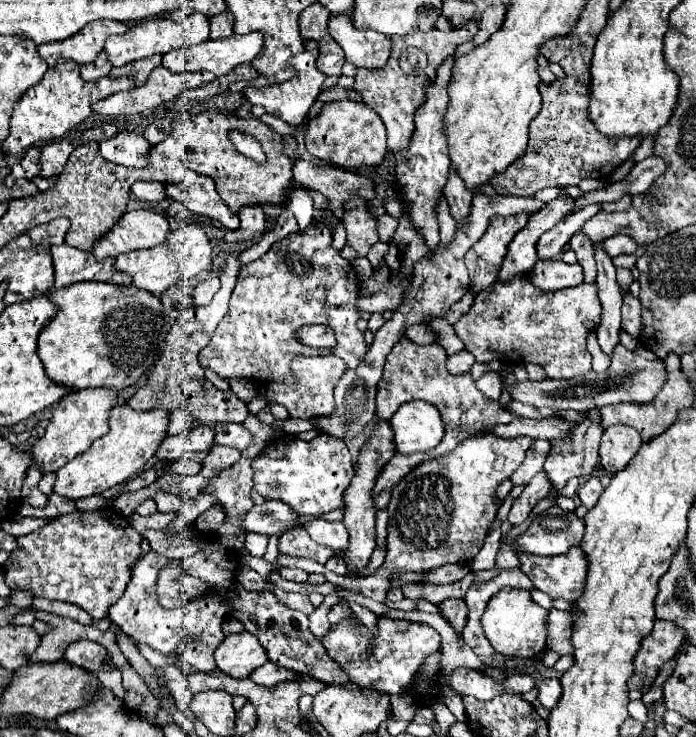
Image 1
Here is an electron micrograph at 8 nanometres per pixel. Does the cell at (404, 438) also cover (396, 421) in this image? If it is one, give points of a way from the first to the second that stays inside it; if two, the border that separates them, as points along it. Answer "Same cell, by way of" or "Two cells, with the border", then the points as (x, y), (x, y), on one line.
Same cell, by way of (400, 430)

